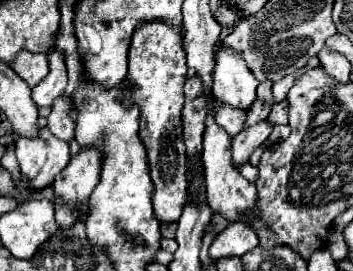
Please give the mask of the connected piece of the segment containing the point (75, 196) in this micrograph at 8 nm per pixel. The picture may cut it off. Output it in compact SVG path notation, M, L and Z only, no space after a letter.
M87 146L71 156L67 168L55 176L55 216L59 228L71 228L79 220L79 202L89 198L99 182L103 152Z

